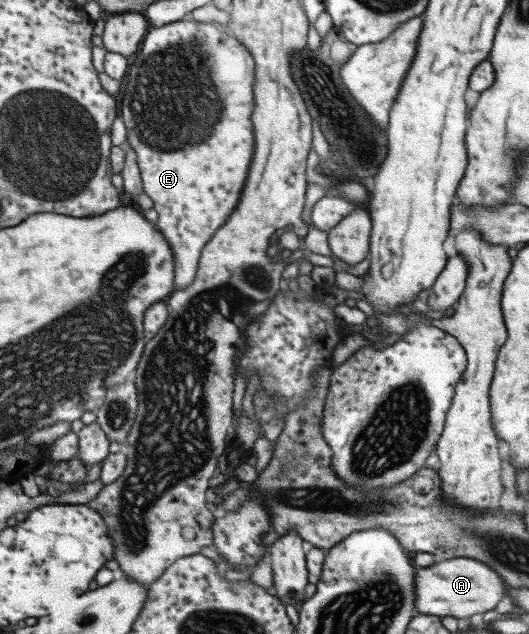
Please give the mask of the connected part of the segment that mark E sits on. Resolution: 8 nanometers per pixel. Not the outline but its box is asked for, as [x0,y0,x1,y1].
[119,18,254,290]

